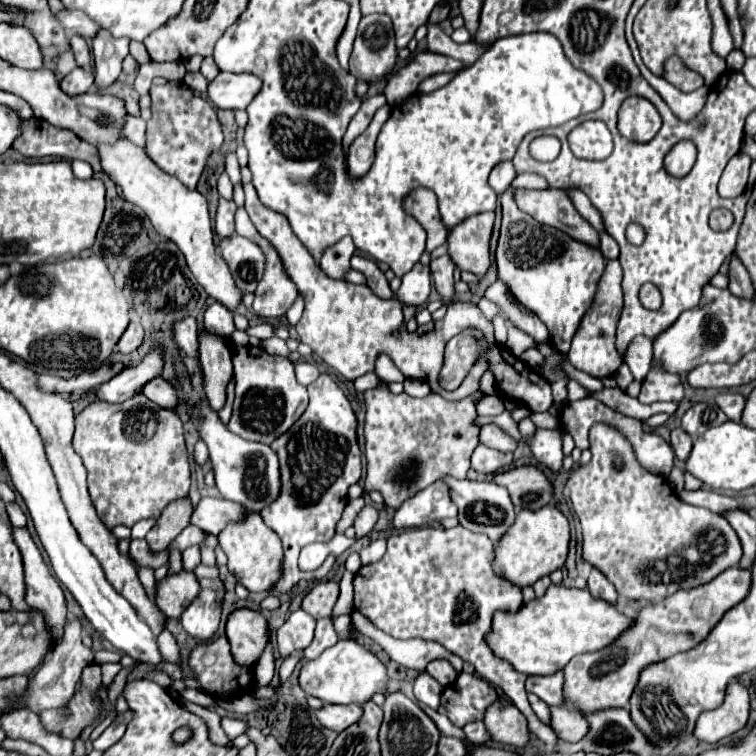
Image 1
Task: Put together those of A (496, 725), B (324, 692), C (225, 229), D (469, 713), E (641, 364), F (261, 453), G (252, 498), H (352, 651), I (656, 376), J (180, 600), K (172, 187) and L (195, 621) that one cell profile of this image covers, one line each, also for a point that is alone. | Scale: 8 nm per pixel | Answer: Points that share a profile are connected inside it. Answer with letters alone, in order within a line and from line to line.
A
B H
C
D
E
F G
I
J
K
L

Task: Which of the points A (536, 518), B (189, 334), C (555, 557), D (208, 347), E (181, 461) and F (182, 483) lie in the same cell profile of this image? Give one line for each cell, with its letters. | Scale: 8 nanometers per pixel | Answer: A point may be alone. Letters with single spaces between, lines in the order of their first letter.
A C
B
D
E F

